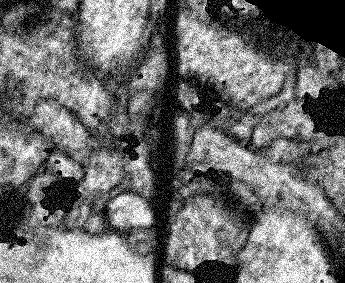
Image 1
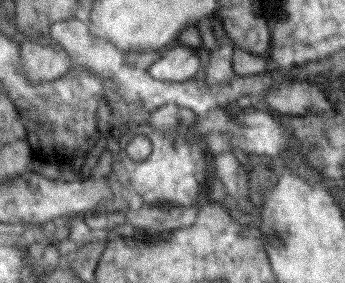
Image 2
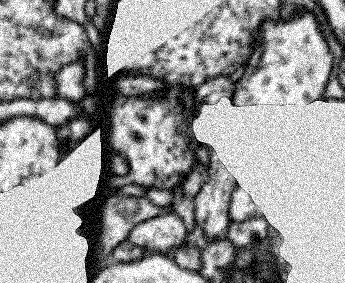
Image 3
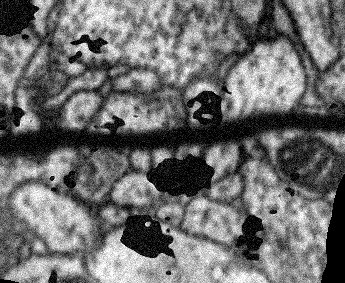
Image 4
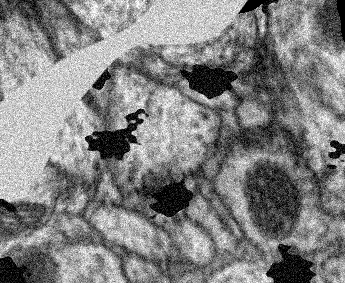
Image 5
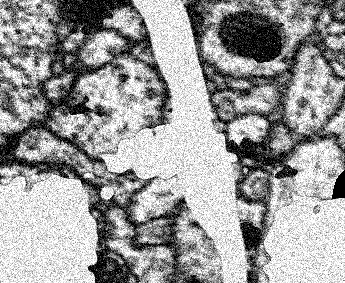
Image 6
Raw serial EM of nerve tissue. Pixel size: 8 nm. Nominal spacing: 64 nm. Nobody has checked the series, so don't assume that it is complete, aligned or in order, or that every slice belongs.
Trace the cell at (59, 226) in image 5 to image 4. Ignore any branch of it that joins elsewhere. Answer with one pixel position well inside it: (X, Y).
(226, 190)

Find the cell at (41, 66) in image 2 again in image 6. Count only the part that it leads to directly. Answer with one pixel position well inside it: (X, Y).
(316, 93)

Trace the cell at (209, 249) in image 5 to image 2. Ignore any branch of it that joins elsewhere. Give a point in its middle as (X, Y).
(181, 61)

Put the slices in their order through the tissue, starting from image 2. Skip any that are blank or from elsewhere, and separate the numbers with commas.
2, 1, 3, 4, 6, 5

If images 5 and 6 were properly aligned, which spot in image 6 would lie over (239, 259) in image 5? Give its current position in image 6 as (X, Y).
(286, 91)

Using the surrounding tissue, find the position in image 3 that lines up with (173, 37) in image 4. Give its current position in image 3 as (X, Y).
(196, 43)

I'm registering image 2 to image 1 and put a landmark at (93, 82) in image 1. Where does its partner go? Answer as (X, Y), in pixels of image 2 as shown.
(277, 151)

